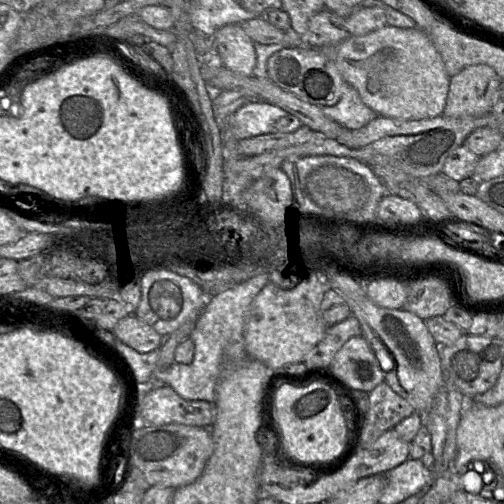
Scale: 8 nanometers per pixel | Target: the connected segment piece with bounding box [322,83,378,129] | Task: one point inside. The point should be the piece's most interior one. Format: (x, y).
(351, 112)

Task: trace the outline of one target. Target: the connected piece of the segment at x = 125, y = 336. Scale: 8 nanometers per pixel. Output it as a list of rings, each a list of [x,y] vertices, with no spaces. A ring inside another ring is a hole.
[[[134,314],[119,320],[111,332],[121,342],[139,353],[157,350],[163,344],[163,336]]]

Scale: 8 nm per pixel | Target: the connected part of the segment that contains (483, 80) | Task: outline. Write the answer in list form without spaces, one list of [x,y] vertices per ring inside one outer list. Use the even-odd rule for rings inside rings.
[[[486,64],[465,67],[450,77],[443,115],[481,116],[491,112],[501,83],[495,70]]]

